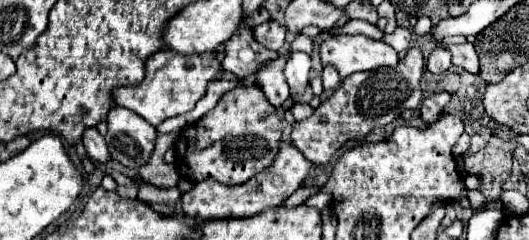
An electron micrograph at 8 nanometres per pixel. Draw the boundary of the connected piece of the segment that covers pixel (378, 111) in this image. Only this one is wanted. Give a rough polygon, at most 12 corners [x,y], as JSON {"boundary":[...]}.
{"boundary":[[412,48],[394,68],[356,72],[292,144],[326,164],[346,140],[420,106]]}

